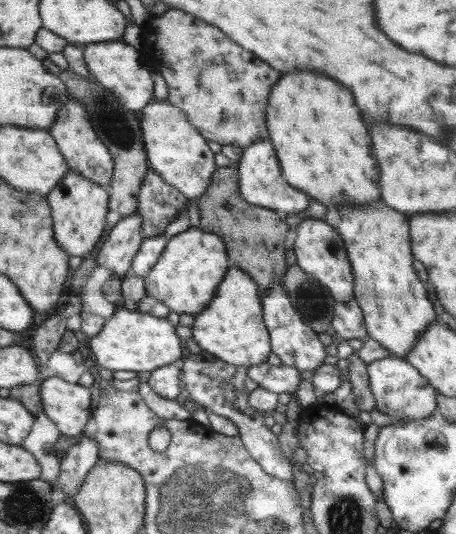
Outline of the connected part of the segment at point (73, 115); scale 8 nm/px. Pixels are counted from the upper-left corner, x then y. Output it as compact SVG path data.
M70 98L65 106L58 109L57 120L50 125L49 133L57 142L57 146L68 163L69 170L84 175L92 181L108 185L113 180L114 161L106 145L98 139L92 123L88 121L86 107L81 102Z

